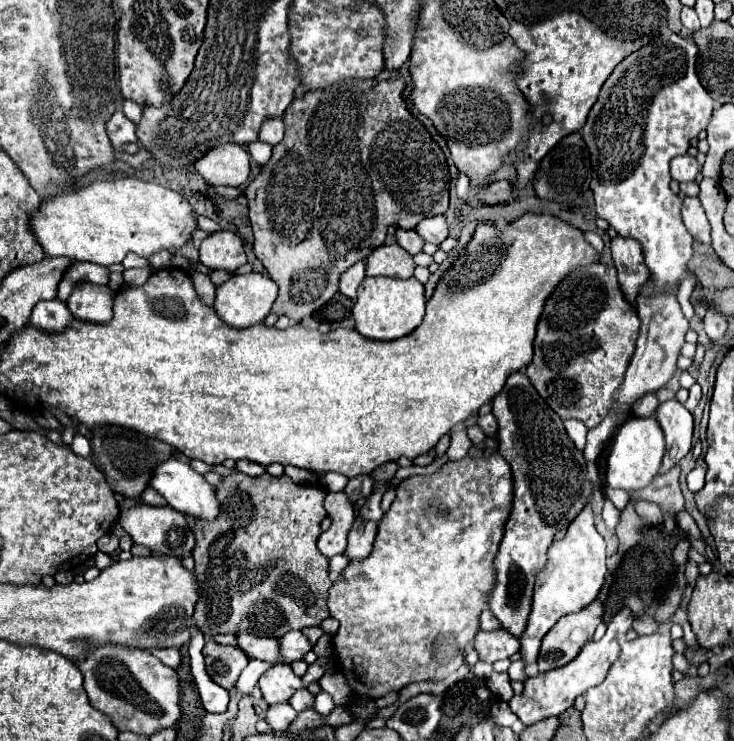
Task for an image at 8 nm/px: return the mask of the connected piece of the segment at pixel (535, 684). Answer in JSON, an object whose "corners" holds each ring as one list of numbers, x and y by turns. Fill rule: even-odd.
{"corners":[[623,607,609,623,607,627,607,633,603,635,603,639,599,641,589,641,585,643,585,647,581,649,581,653,567,665,567,667,559,667,559,669,553,669,553,671,547,671,547,673,539,673,535,677,529,677,525,681,525,689,521,695,515,695,511,701,509,701,509,707,511,711,525,723,525,725,535,725,537,721,541,719,547,719,547,717,557,717,561,715,563,711,567,711,575,697,583,695,589,687,595,687,599,683,603,683,609,667,615,663,615,659,621,655,621,647,619,647,619,637,623,637,633,625,633,613]]}

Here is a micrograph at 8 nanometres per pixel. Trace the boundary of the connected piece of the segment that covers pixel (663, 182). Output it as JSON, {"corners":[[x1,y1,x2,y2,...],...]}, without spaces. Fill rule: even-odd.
{"corners":[[677,33,661,35,631,53,631,57,623,59,615,67,615,73,611,73,607,85,603,85,601,95,589,113,585,127,581,129,591,153,591,191,595,197,597,215,607,219,621,237,637,239,643,245,645,263,659,291,667,291,671,285,687,277,687,261,693,253,693,237,681,221,681,197,669,189,669,163,673,157,687,153,689,141,707,127,715,107,715,101,697,77,695,57,697,45]]}

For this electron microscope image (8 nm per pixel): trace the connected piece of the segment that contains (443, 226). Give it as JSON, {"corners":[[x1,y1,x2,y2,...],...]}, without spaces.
{"corners":[[443,215,429,217,429,219,423,219,423,221,415,227,415,231,423,237,423,241,441,245,441,241,447,239,447,221,445,221]]}

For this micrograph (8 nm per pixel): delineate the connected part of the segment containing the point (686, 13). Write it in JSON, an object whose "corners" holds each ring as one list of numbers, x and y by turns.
{"corners":[[683,7,683,11,681,11,681,23,683,23,689,31,697,31,697,29,701,29,701,25,699,25,699,17,697,17,695,9,691,9,691,7]]}

